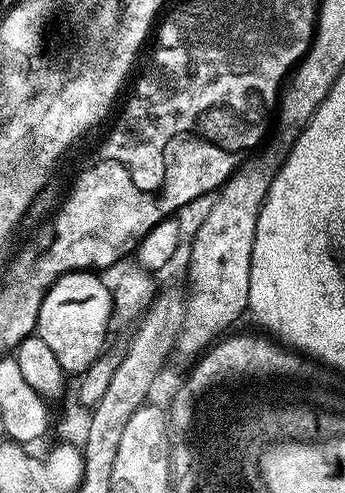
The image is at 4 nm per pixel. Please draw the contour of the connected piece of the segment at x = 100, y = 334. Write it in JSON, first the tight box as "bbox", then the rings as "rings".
{"bbox":[35,271,114,374],"rings":[[[73,271],[60,276],[45,294],[38,310],[35,335],[50,346],[65,374],[85,372],[105,351],[108,327],[114,324],[112,288],[99,280],[95,271]]]}

